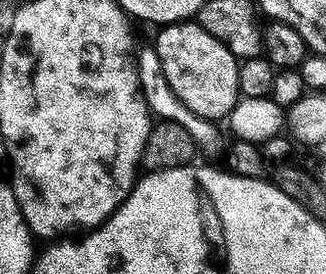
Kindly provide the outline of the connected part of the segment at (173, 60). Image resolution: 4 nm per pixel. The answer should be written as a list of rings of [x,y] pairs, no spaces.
[[[196,22],[167,24],[156,29],[155,47],[162,63],[167,83],[187,109],[204,119],[221,122],[228,117],[239,99],[239,70],[237,57],[219,42],[211,38],[207,30]]]

